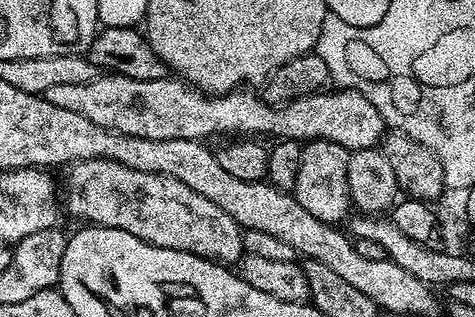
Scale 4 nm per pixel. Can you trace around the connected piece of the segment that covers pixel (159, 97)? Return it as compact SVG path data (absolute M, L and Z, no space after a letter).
M99 75L93 81L85 83L61 83L61 87L49 87L46 93L46 99L49 103L53 103L53 107L65 107L65 111L77 111L77 115L85 115L85 119L89 119L93 123L97 123L101 127L111 129L114 133L124 133L125 135L133 135L141 139L189 139L190 141L203 141L207 135L213 133L231 133L234 129L241 129L245 135L259 135L255 133L273 133L273 137L277 139L286 139L289 141L298 141L306 143L308 141L332 141L333 143L341 143L341 147L345 147L348 151L356 149L373 149L376 148L384 140L385 122L381 111L377 111L377 107L373 107L373 103L369 103L369 99L365 99L365 95L361 95L361 91L356 89L345 89L342 87L332 88L330 91L322 93L314 93L308 97L302 97L296 101L286 101L284 105L268 105L262 96L259 97L255 93L243 93L247 91L236 91L233 93L220 93L212 95L203 93L200 89L196 89L193 85L188 85L182 79L164 79L161 81L138 81L137 79L129 79L118 75Z

